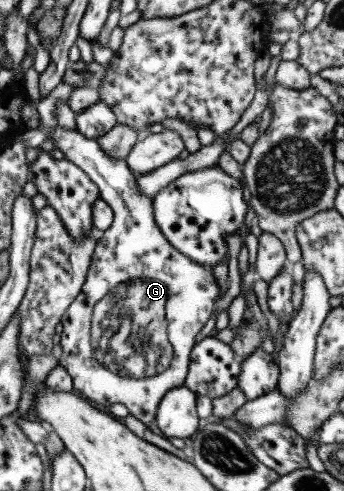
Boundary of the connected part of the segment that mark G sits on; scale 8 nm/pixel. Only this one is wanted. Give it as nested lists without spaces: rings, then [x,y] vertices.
[[[57,124],[55,130],[49,132],[47,138],[53,139],[55,148],[63,151],[65,159],[70,160],[87,173],[87,176],[99,187],[99,198],[104,200],[113,209],[114,213],[113,224],[105,231],[103,238],[96,242],[96,248],[82,290],[67,307],[62,318],[63,331],[60,334],[61,342],[59,342],[59,345],[63,348],[63,355],[59,358],[59,365],[67,368],[67,372],[71,375],[71,381],[73,381],[73,391],[75,393],[83,396],[89,402],[103,404],[105,408],[111,406],[111,404],[115,404],[115,402],[121,402],[121,404],[125,404],[130,414],[135,416],[137,420],[141,420],[143,424],[149,426],[155,420],[157,408],[163,396],[172,388],[177,388],[185,382],[188,374],[190,355],[192,349],[196,346],[197,334],[203,330],[203,326],[205,326],[205,323],[214,312],[215,301],[219,295],[219,284],[215,282],[211,268],[203,267],[199,263],[193,262],[193,260],[184,256],[167,241],[167,238],[162,234],[158,223],[155,221],[152,198],[143,195],[139,191],[139,187],[137,187],[137,178],[139,178],[139,175],[131,171],[125,159],[115,159],[115,157],[107,155],[101,148],[101,145],[99,145],[98,139],[87,138],[79,131],[67,130],[59,124]]]

